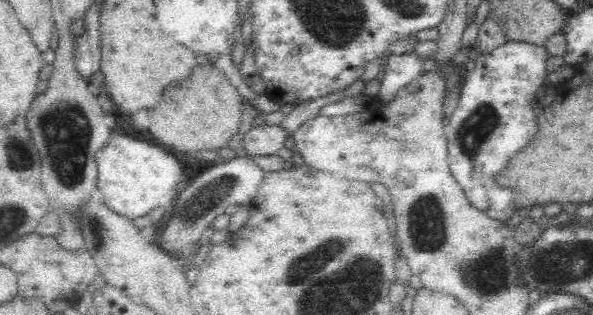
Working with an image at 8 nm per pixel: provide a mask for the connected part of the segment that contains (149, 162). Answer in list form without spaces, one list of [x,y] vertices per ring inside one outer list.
[[[112,135],[110,142],[99,150],[97,161],[98,180],[106,196],[106,206],[129,219],[148,214],[162,202],[166,192],[176,194],[181,187],[180,162],[162,148],[144,140],[134,140],[132,136]]]

